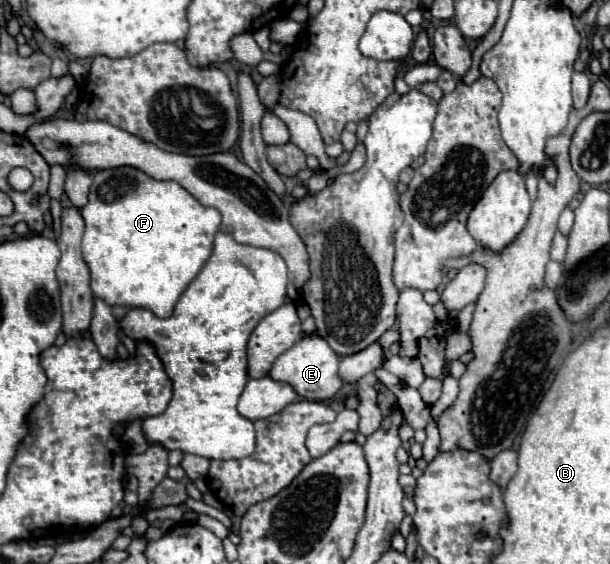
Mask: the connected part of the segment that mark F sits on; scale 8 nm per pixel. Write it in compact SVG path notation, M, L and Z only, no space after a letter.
M117 167L117 169L95 171L93 173L93 185L91 185L91 191L89 191L89 203L81 209L81 217L85 219L85 235L83 235L81 251L83 251L83 259L87 261L87 265L91 269L91 289L93 289L93 295L103 299L103 301L107 301L107 305L123 305L123 307L143 307L143 309L149 309L155 317L169 317L173 313L175 301L179 299L183 289L191 283L191 279L199 273L203 263L209 259L211 249L213 249L215 233L219 231L219 225L221 225L221 213L217 209L213 209L213 207L201 205L179 183L175 183L175 181L157 181L157 179L145 175L143 171L135 169L135 167Z

